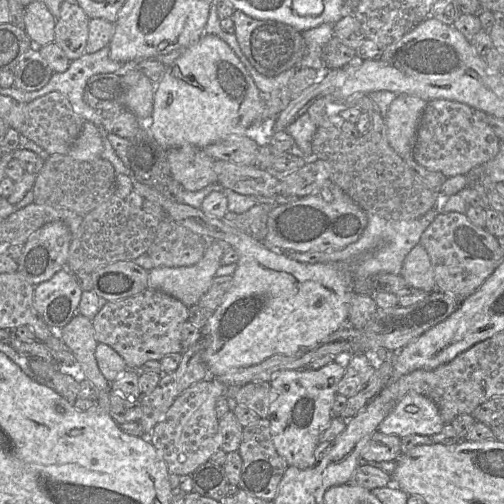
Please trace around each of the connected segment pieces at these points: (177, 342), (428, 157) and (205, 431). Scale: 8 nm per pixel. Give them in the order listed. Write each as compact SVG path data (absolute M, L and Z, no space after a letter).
M158 290L145 291L121 300L108 301L92 320L95 339L116 351L125 361L127 369L139 369L148 360L160 361L172 353L183 353L181 329L188 319L188 307L176 298Z
M447 99L428 101L419 122L412 157L426 169L440 172L447 178L466 175L473 168L492 160L499 152L501 141L487 117L485 112L465 103Z
M203 379L181 393L155 425L149 442L163 457L169 474L191 475L220 449L220 431L215 414L216 400L226 396L228 386L216 379Z

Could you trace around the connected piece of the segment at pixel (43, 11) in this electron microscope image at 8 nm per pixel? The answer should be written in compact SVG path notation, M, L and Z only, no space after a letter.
M34 1L24 7L23 29L33 44L44 46L54 42L56 18L41 1Z

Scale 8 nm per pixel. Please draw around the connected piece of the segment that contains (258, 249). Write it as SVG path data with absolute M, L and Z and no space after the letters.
M133 179L133 182L134 191L145 199L162 206L171 220L208 241L219 239L227 242L238 253L232 285L221 304L213 311L207 324L200 330L205 345L203 361L211 376L219 376L230 370L256 365L274 355L291 356L303 353L307 348L347 323L351 285L337 266L326 263L298 262L273 251L264 241L256 240L228 225L222 219L209 217L201 209L170 200L155 188L136 179Z

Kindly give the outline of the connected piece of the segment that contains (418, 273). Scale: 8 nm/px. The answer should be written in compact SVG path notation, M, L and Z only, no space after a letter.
M419 243L405 257L401 276L414 288L432 293L436 290L433 266L425 248Z

